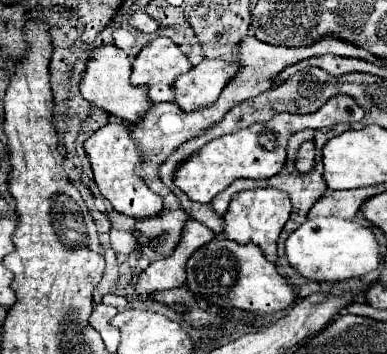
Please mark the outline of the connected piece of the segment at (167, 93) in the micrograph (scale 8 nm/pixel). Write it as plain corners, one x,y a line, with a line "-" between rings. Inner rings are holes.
165,36
151,40
135,58
131,84
149,90
149,100
173,102
173,80
191,70
191,62
177,44

